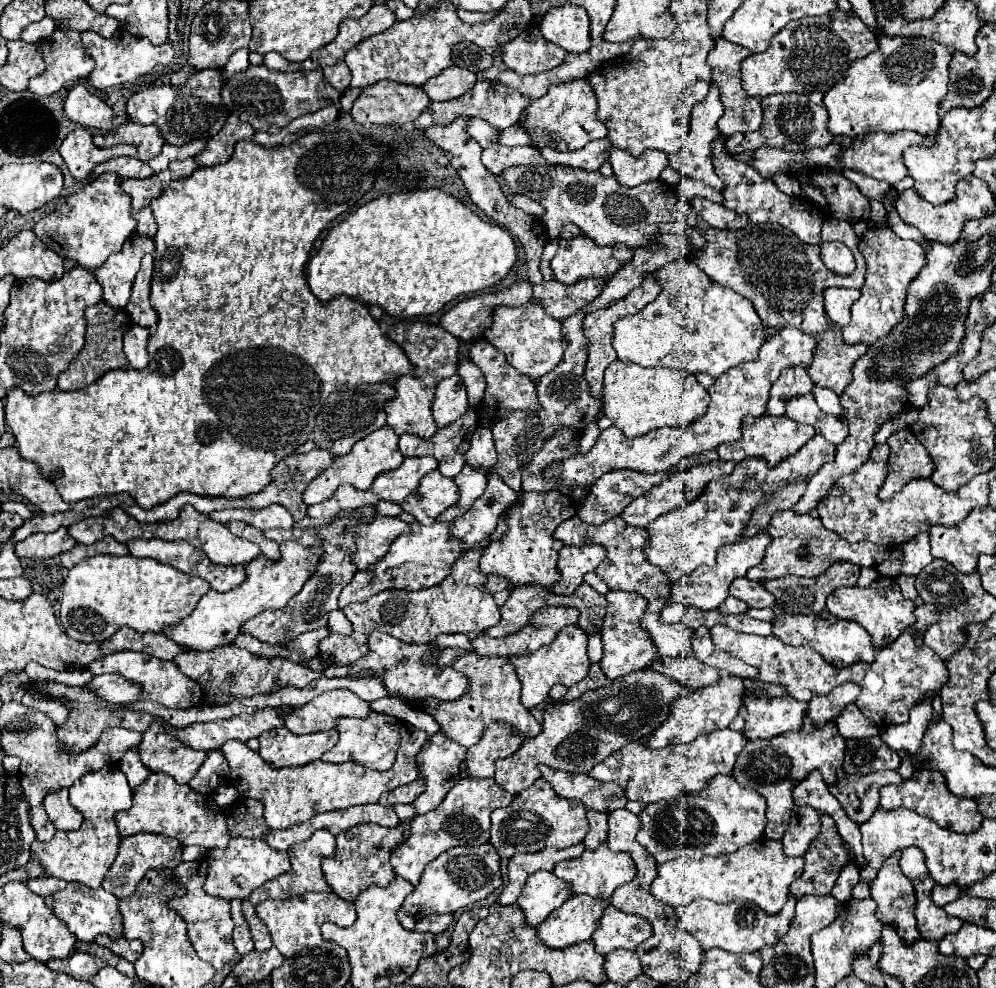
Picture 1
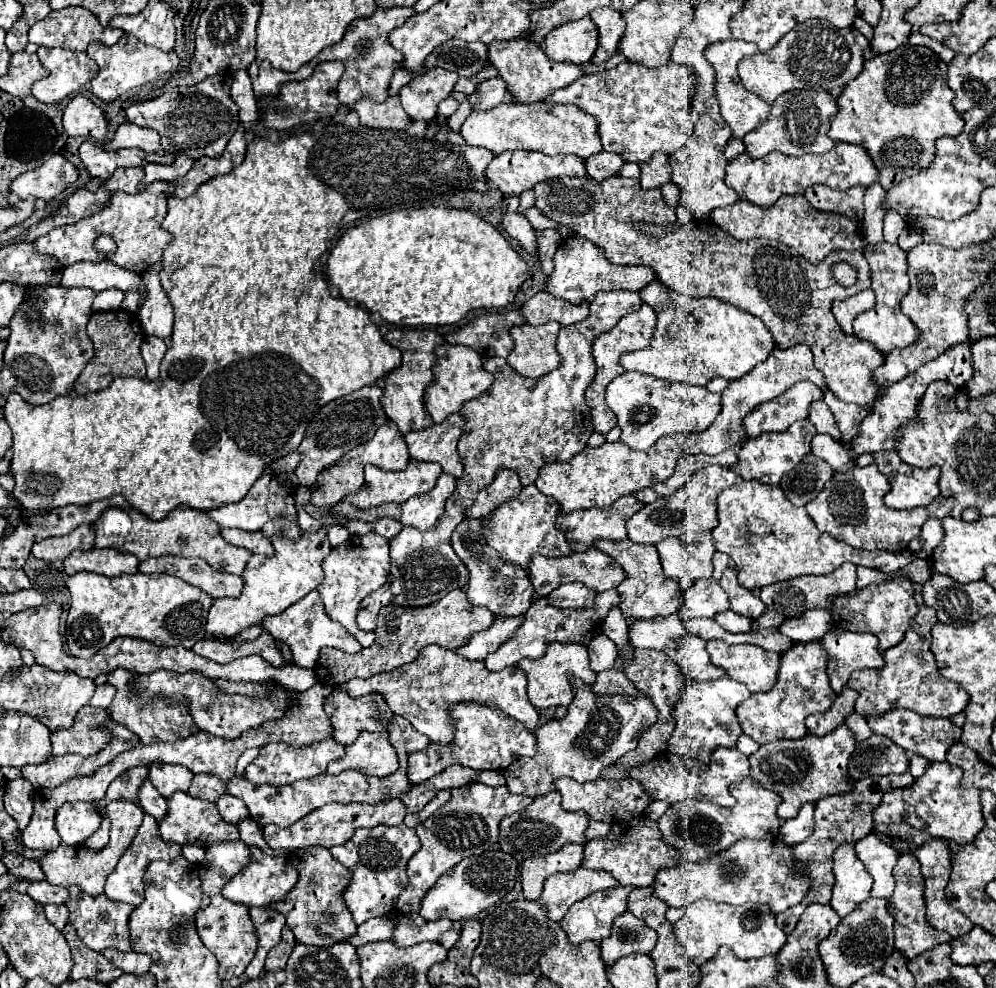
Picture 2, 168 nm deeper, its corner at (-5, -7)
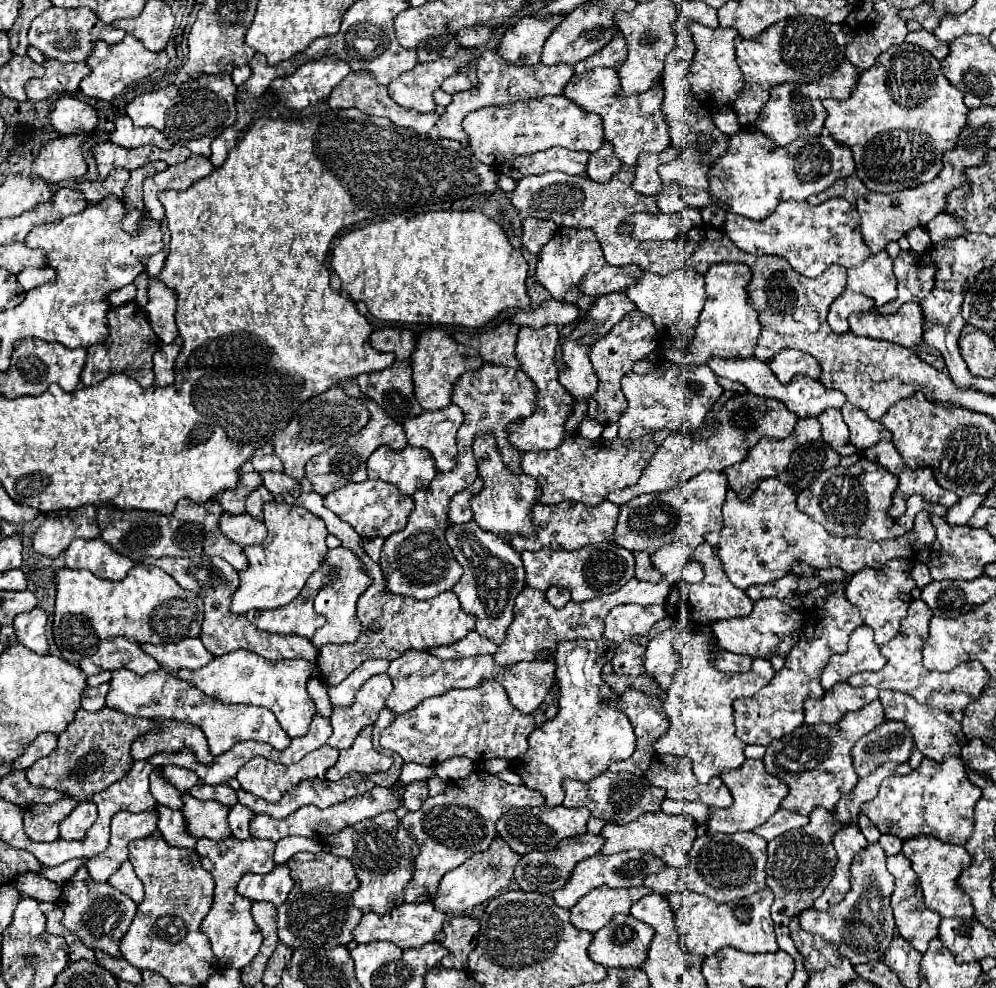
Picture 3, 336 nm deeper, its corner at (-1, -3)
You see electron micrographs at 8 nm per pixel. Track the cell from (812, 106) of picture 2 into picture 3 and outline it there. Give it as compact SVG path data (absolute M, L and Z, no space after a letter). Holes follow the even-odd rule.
M846 61L842 63L842 67L838 67L838 71L834 71L834 75L828 75L818 83L782 83L774 87L768 103L762 107L758 119L752 125L760 133L764 133L776 147L786 147L788 143L802 137L816 137L824 129L824 121L828 115L822 107L822 99L848 99L856 79L858 73L854 65Z

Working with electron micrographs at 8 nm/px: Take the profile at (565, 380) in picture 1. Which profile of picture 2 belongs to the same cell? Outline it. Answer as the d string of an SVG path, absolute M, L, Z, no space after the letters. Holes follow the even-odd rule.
M500 469L498 477L490 485L486 485L478 493L472 507L466 509L466 517L480 519L488 515L490 511L494 511L494 507L506 503L508 499L514 499L520 493L520 489L522 489L522 483L518 479L518 473L510 469Z

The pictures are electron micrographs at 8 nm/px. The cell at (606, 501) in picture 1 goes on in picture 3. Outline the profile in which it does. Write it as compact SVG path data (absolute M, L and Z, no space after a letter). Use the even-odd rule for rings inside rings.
M562 501L558 505L542 505L534 507L534 523L538 525L536 539L508 539L508 543L516 551L526 549L556 549L556 551L574 551L582 549L584 545L596 545L596 543L612 543L614 541L614 527L618 523L618 505L612 501L604 501L596 507L586 507L582 503L574 501Z

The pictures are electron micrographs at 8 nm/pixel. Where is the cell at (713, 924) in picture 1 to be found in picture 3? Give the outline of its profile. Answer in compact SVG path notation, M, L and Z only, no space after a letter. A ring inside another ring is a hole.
M770 889L756 891L750 897L742 897L734 903L716 903L700 893L684 893L684 901L680 911L676 913L676 925L682 939L682 947L690 955L710 957L722 947L736 947L744 953L774 953L778 951L774 925L770 917L772 901L766 901L766 893Z

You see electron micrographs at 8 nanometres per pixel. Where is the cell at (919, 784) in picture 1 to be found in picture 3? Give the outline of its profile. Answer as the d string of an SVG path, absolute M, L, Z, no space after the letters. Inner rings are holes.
M946 755L942 763L924 757L910 775L884 779L878 797L864 803L862 813L880 829L880 833L890 833L900 839L910 839L910 835L932 835L946 843L966 845L972 835L972 813L978 799L980 789L970 783L960 757Z

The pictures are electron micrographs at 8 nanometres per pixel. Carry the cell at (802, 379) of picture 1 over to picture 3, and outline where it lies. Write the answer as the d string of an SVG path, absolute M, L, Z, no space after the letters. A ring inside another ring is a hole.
M754 393L738 395L738 399L730 399L730 403L726 403L726 407L722 411L722 431L718 431L718 435L714 435L714 439L696 441L696 439L692 439L694 431L680 429L678 433L670 435L658 447L658 451L654 453L652 461L648 463L646 471L642 473L642 477L638 479L636 485L618 489L618 491L610 493L608 499L616 505L624 505L642 493L660 493L660 491L666 491L666 489L678 485L678 483L684 483L704 469L722 471L724 467L740 463L748 455L750 447L754 447L758 443L760 437L772 437L772 439L788 437L790 431L794 429L796 421L798 421L798 415L794 415L778 399L758 397Z

